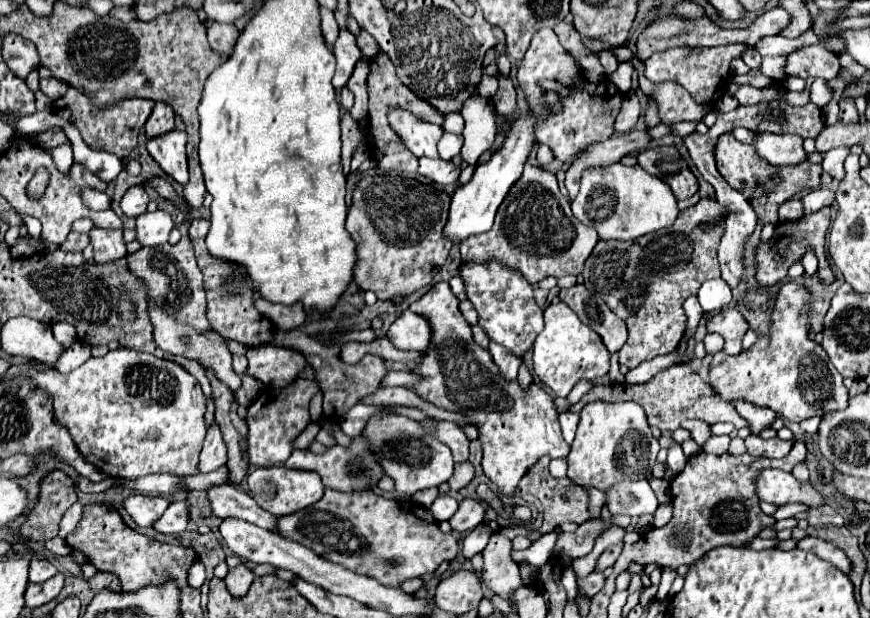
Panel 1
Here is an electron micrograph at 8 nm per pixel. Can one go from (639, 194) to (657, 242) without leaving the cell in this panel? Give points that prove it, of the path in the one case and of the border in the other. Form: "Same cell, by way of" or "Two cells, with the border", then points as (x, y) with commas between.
Two cells, with the border (599, 239), (631, 241), (656, 231), (667, 230), (668, 227), (674, 225), (681, 210)

